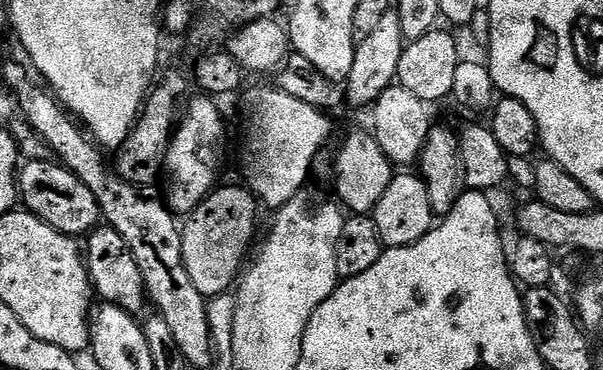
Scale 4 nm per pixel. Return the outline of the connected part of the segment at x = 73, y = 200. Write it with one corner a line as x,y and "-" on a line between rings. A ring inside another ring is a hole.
59,161
25,162
18,171
18,195
27,210
63,235
84,237
101,226
102,214
94,193
86,189
79,177

